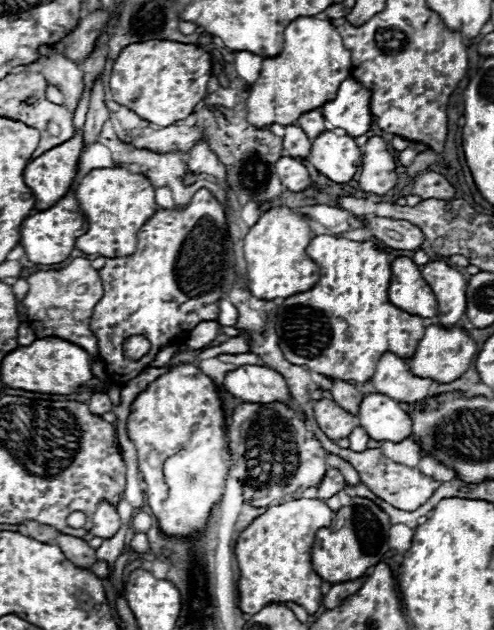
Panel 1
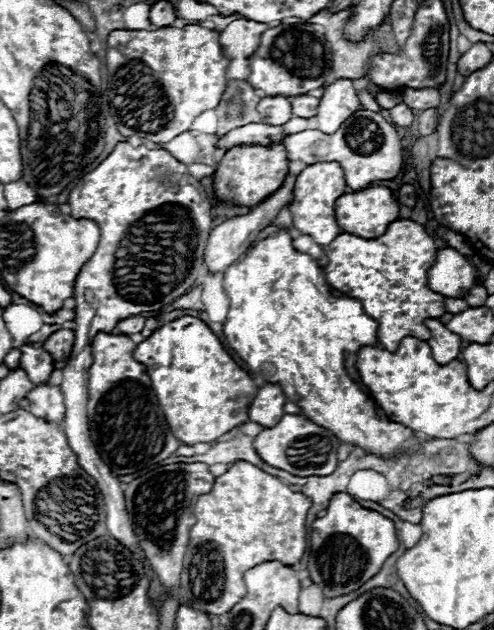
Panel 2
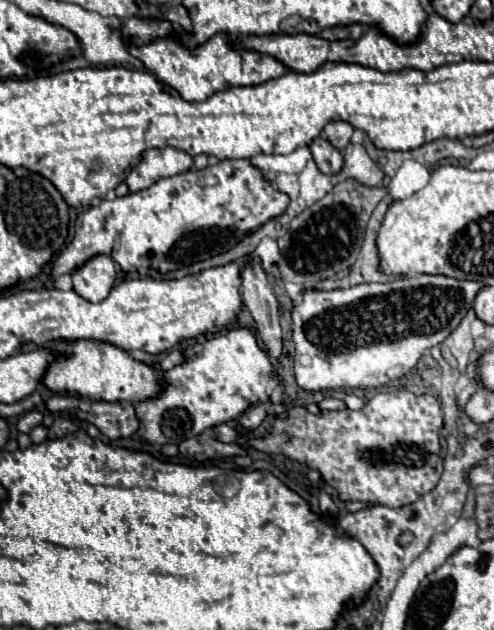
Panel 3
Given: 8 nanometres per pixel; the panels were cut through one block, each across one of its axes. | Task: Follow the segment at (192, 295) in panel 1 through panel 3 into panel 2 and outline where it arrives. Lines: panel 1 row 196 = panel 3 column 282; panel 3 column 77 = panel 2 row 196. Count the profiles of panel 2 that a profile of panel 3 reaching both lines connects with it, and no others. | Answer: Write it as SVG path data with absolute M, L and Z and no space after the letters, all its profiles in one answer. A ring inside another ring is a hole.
M240 144L230 148L224 158L220 160L216 174L214 174L214 190L222 200L230 200L242 206L256 206L258 202L266 200L278 188L282 188L288 176L288 152L282 144Z

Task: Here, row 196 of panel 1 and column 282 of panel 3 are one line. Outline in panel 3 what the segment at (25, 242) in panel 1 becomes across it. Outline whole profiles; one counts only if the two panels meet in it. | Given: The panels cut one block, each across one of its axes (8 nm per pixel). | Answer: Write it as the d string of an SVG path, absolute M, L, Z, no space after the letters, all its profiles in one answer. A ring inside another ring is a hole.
M224 32L212 36L206 44L190 50L184 44L180 44L176 38L162 38L154 40L142 48L128 46L128 52L144 62L144 66L156 74L156 78L180 92L184 100L196 102L206 100L218 90L228 90L230 86L256 86L258 82L268 82L270 78L280 78L286 74L286 66L268 56L260 54L256 50L244 50L236 48L232 38Z

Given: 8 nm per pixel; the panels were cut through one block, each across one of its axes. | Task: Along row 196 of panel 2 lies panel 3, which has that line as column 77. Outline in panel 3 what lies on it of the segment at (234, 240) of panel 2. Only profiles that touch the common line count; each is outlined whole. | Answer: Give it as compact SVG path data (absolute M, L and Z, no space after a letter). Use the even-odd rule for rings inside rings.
M106 254L90 258L90 262L84 262L72 274L74 290L90 302L100 302L102 298L106 298L106 294L114 286L114 280L116 280L114 260L106 258Z

